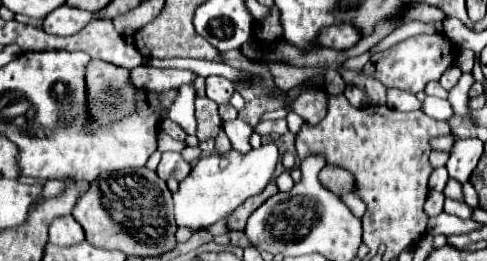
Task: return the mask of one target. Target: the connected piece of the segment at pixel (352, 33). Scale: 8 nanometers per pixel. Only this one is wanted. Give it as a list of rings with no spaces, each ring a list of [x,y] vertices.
[[[340,25],[340,27],[330,27],[324,29],[318,37],[322,47],[332,47],[332,49],[348,49],[352,45],[356,45],[356,41],[360,39],[358,29],[350,27],[350,25]]]

